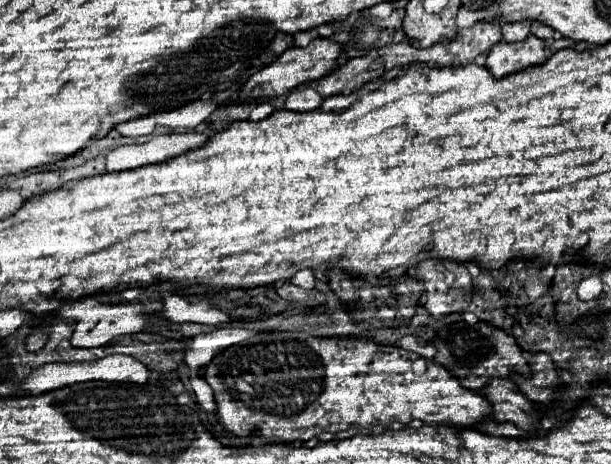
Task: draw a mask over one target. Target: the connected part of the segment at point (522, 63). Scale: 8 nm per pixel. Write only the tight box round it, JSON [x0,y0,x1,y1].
[485,34,545,78]

